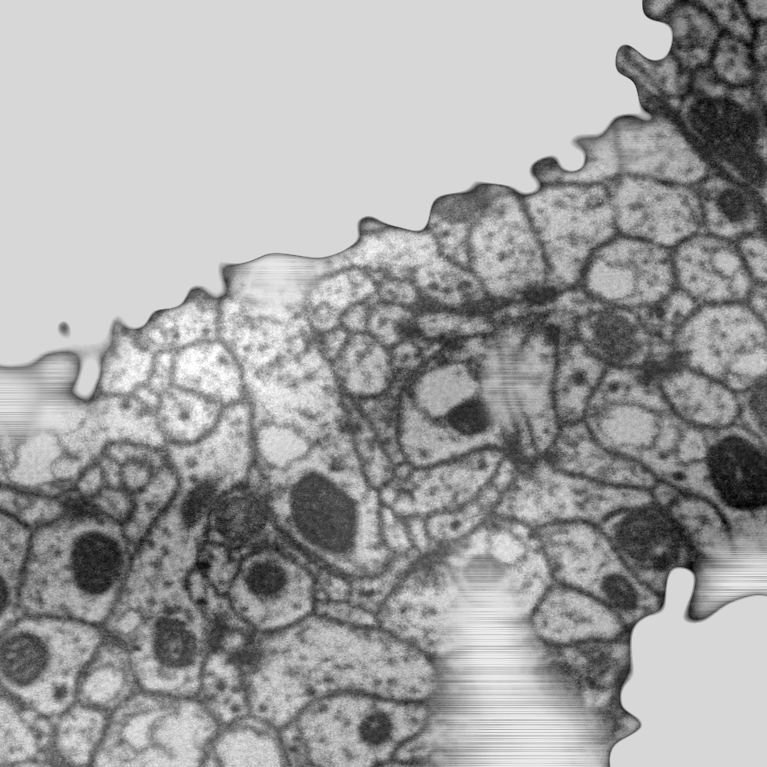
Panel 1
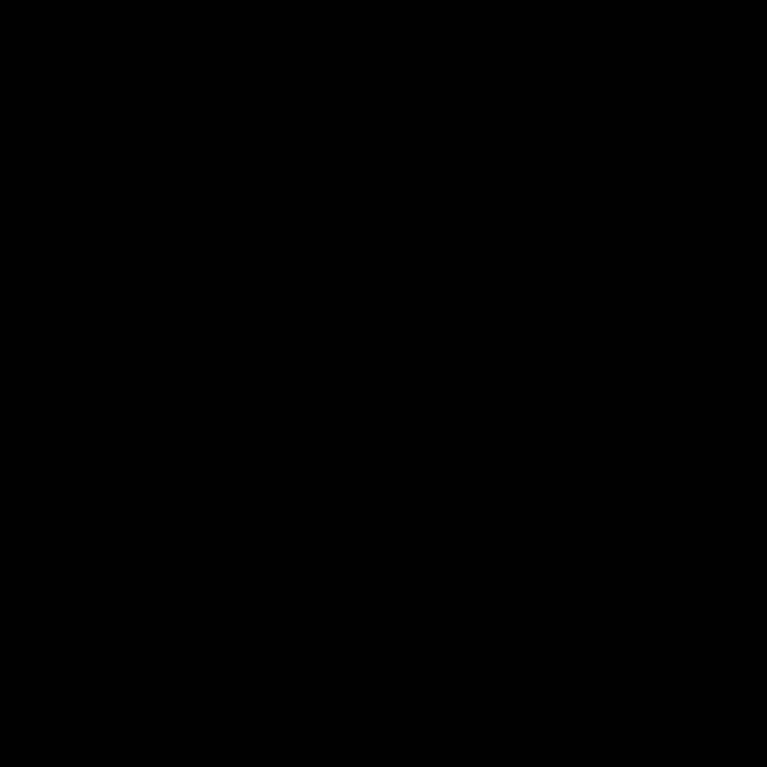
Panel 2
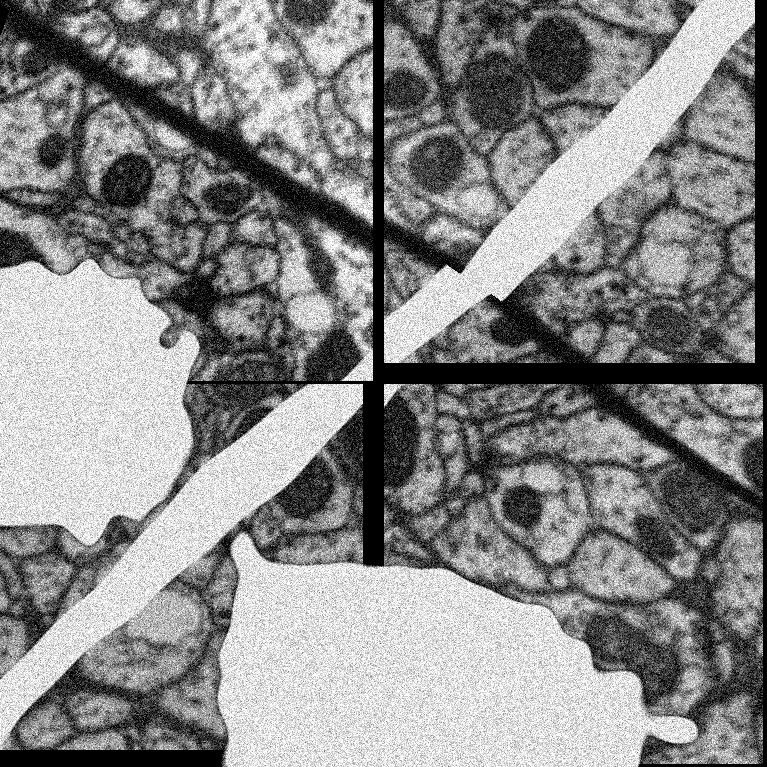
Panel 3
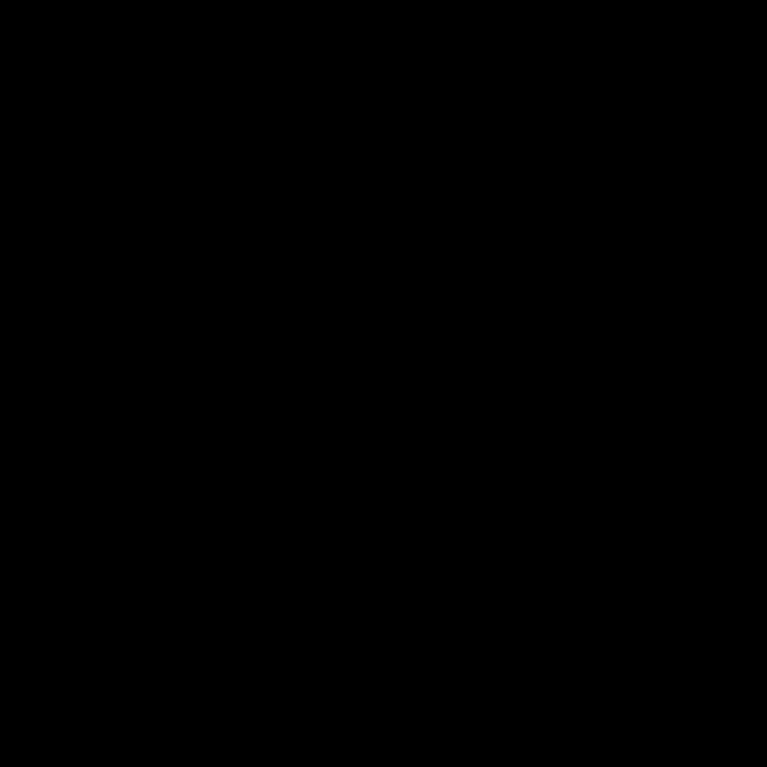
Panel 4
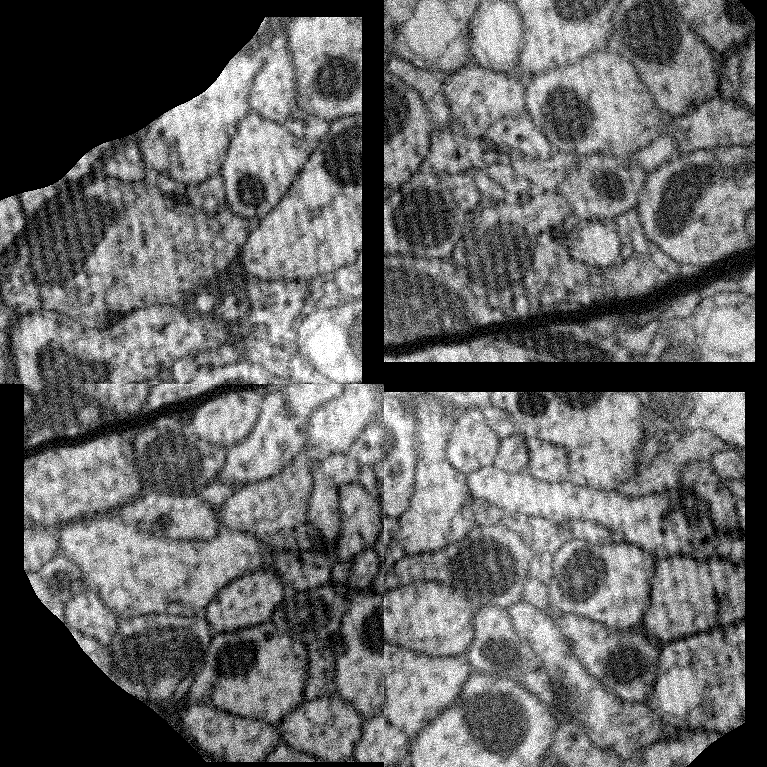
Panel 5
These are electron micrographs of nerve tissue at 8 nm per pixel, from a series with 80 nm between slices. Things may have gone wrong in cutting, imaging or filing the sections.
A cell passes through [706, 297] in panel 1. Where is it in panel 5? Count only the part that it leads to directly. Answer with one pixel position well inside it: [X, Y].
[328, 728]

